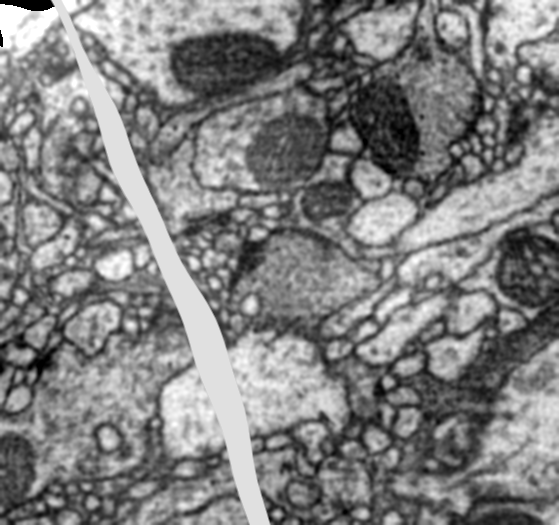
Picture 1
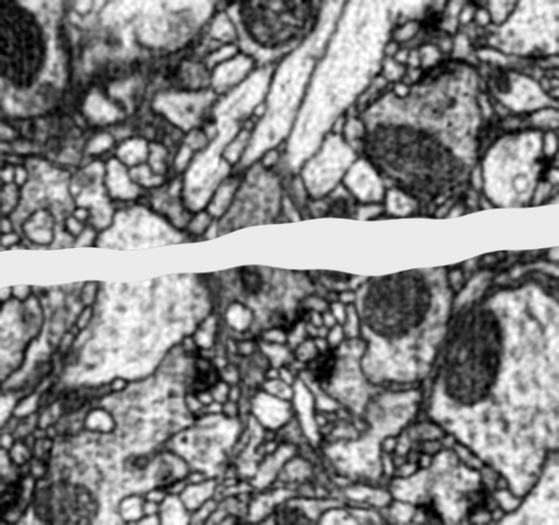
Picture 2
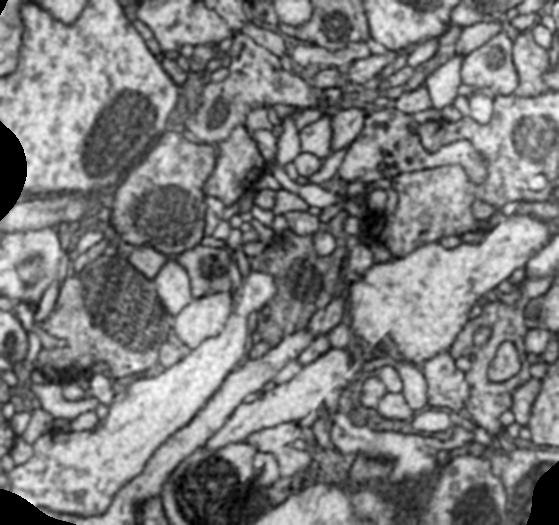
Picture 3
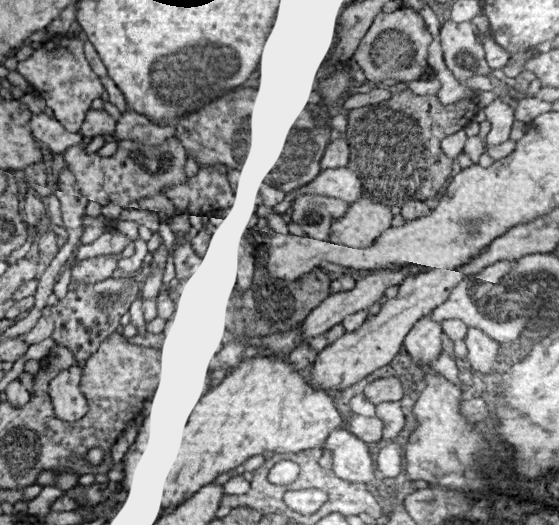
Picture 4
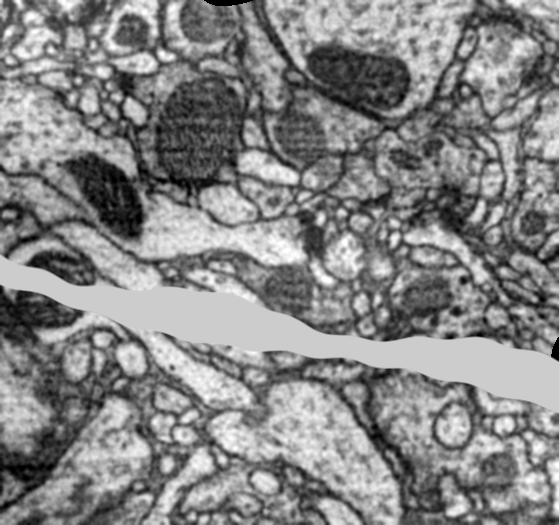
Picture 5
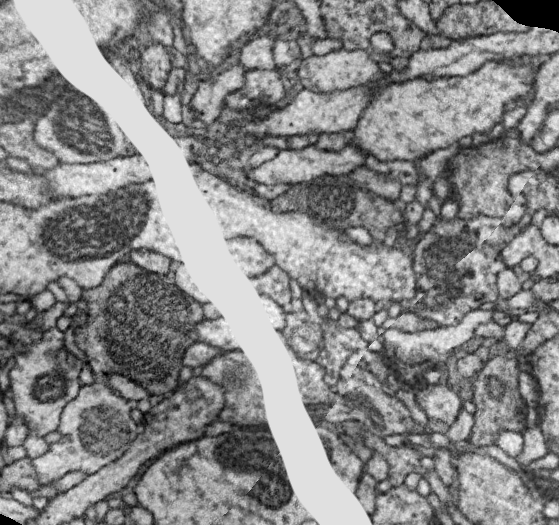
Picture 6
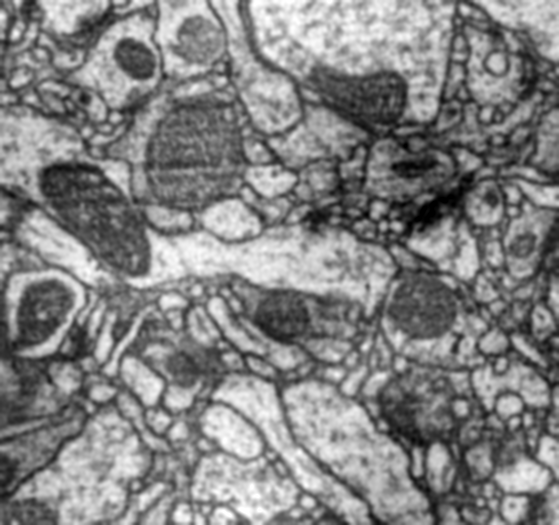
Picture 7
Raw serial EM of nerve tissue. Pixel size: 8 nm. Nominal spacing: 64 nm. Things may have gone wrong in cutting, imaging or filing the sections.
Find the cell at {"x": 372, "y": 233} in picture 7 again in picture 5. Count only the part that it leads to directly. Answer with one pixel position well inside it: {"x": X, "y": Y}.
{"x": 360, "y": 223}

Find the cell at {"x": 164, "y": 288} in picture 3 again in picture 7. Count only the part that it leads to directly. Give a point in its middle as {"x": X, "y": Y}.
{"x": 270, "y": 181}

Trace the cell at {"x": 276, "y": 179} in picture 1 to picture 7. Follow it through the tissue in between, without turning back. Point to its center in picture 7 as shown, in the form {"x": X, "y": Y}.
{"x": 323, "y": 134}

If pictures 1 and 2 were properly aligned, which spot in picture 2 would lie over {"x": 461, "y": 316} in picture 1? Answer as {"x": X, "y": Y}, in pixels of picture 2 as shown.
{"x": 233, "y": 79}

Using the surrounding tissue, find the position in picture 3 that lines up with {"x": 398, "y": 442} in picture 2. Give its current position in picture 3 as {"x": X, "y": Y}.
{"x": 209, "y": 77}

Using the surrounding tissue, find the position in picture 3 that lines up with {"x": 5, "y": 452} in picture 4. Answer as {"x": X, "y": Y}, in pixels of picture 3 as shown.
{"x": 542, "y": 126}

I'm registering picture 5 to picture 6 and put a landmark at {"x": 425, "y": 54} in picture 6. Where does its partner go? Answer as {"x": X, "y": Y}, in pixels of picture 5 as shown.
{"x": 307, "y": 501}

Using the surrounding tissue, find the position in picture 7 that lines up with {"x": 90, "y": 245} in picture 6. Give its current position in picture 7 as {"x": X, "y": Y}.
{"x": 103, "y": 194}

